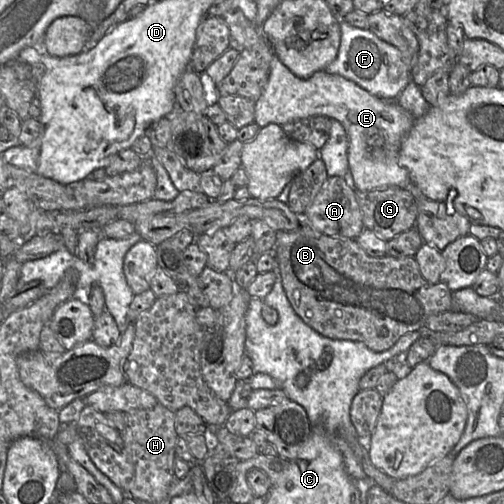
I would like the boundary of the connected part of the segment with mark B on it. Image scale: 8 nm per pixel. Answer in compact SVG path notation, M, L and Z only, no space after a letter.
M307 224L291 232L277 231L272 253L278 261L278 275L295 313L305 324L328 338L359 341L372 351L383 352L403 335L426 329L428 317L453 310L453 292L441 281L436 284L426 281L414 257L371 257L356 240L330 237Z

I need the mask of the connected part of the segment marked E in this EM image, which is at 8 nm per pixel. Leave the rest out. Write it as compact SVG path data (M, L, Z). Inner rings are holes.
M274 55L270 63L267 85L259 99L255 101L254 106L254 123L260 128L269 124L283 126L289 122L313 116L325 116L340 122L349 141L349 172L346 177L356 190L371 191L386 186L404 188L412 183L408 170L399 162L399 152L403 140L414 126L416 119L397 102L376 97L353 81L336 74L329 74L326 70L317 71L307 79L299 78Z

